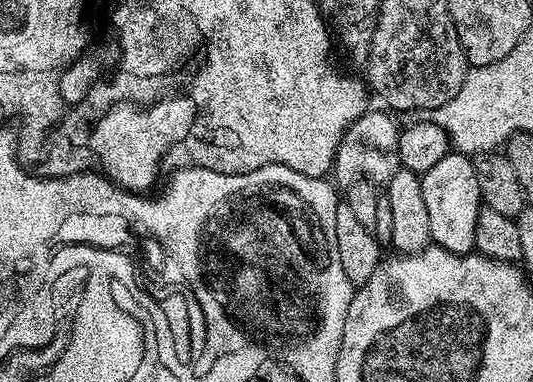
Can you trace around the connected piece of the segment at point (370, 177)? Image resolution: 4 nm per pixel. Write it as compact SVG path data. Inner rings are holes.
M366 111L362 117L356 117L339 143L337 158L334 159L331 170L332 176L337 176L338 186L352 187L362 181L371 181L375 186L381 187L402 168L401 157L397 154L401 129L393 122L394 114L389 111L373 112Z

